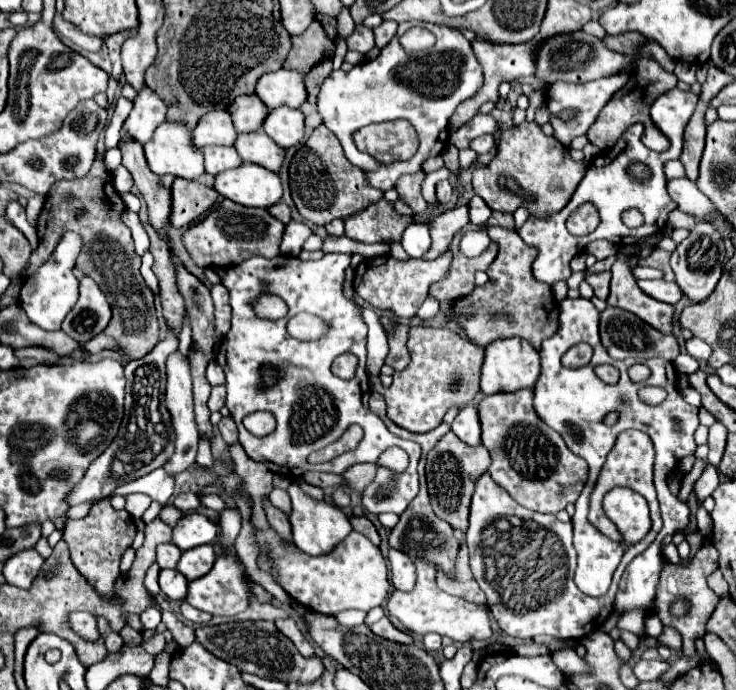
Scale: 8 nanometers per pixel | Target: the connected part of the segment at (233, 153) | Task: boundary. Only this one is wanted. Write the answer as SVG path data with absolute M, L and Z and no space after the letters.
M205 146L203 148L203 158L205 158L205 172L217 176L225 170L237 168L243 164L241 156L237 154L237 150L231 148L221 148L221 146Z

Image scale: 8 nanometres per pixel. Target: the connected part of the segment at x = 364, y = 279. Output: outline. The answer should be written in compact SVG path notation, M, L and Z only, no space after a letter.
M443 252L435 260L409 260L409 262L399 262L391 256L377 256L377 258L365 258L357 270L355 270L355 280L353 288L361 300L371 304L377 310L391 310L397 318L411 318L427 298L429 286L441 278L445 278L451 270L453 254Z

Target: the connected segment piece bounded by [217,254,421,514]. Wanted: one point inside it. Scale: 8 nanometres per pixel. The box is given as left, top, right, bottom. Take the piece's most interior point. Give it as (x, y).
(313, 408)

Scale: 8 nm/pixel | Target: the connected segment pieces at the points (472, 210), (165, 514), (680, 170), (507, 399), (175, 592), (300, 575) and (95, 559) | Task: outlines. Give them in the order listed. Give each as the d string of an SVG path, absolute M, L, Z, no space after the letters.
M474 195L468 202L470 221L481 227L491 216L492 210L478 195Z
M165 506L165 508L159 512L159 518L161 518L165 524L169 524L171 528L176 526L177 521L179 521L183 515L183 512L175 508L175 506Z
M671 160L671 162L665 164L665 174L667 174L669 180L671 178L683 178L685 176L685 168L683 168L683 164L679 160Z
M531 390L485 396L479 404L479 414L483 444L493 460L489 474L517 504L535 512L555 514L579 498L587 482L587 462L571 454L563 438L537 416Z
M161 570L159 574L159 586L171 600L185 600L187 584L187 578L179 570Z
M255 530L259 548L269 546L271 558L273 558L273 578L275 582L295 600L299 600L307 610L321 612L321 614L339 614L349 608L365 610L369 612L375 606L381 606L381 602L389 594L389 582L387 582L387 564L377 546L373 546L363 534L351 532L333 554L325 556L309 556L301 552L295 546L281 546L277 542L277 534L273 530Z
M109 500L97 502L91 512L81 520L69 520L63 532L63 540L71 550L71 560L81 576L97 590L97 594L113 604L123 604L123 598L115 594L115 580L119 578L119 560L135 538L135 522L125 510L115 510Z

